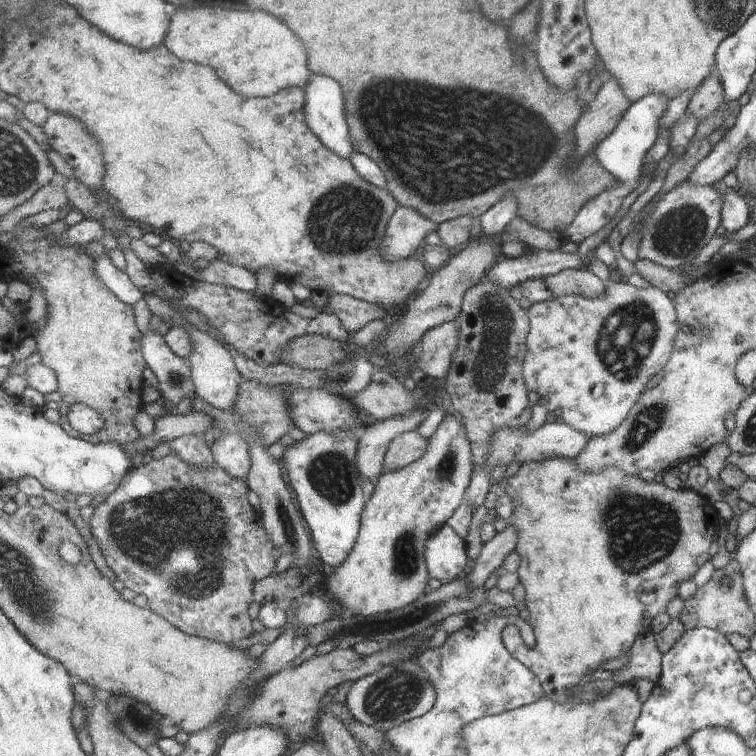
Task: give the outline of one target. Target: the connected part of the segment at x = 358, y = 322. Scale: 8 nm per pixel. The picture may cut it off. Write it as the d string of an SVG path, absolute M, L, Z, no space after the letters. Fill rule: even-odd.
M334 295L326 304L328 313L337 314L343 322L348 336L351 336L373 320L388 322L388 310L348 295Z

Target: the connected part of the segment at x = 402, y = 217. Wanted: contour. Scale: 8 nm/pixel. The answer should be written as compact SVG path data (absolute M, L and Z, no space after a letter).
M401 206L391 218L382 249L390 259L408 259L426 245L428 237L439 226L420 211Z

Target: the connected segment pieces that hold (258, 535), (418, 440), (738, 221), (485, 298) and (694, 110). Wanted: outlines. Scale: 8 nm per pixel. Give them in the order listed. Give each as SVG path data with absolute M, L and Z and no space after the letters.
M172 452L167 458L152 459L146 465L136 465L136 468L130 471L126 478L122 480L119 488L113 491L113 494L110 494L103 504L99 504L94 508L91 520L89 520L91 533L93 538L98 541L98 546L106 559L106 564L118 580L136 595L145 596L148 602L147 607L153 610L155 614L163 616L165 620L170 620L175 628L178 628L181 632L186 632L188 635L226 645L235 644L242 638L249 638L255 632L251 616L249 616L249 606L255 602L255 592L253 592L255 584L259 580L271 576L277 568L277 560L273 558L275 546L273 546L273 542L269 540L269 536L263 528L260 513L253 510L253 506L249 504L249 489L248 482L233 478L227 470L223 470L217 463L215 463L215 466L207 468L207 470L201 470L201 468L195 468L195 466L187 464L185 460L181 460L177 453Z
M415 430L401 433L388 446L386 466L397 468L410 465L427 454L429 440L421 437Z
M715 182L713 187L720 193L720 226L731 235L743 228L750 218L746 203L735 189L726 188L722 182Z
M484 276L480 284L473 286L465 296L462 310L458 316L460 321L460 342L453 358L451 368L446 376L444 400L448 408L462 416L461 422L467 430L467 438L471 442L475 464L483 464L485 458L485 442L493 428L501 428L514 424L514 419L527 406L527 390L523 384L523 358L527 354L526 336L529 322L525 310L518 306L517 300L509 297L507 290L498 288L487 281Z
M712 65L708 76L696 87L687 104L686 113L699 121L715 113L715 110L724 103L721 84L713 76L715 70L716 67Z

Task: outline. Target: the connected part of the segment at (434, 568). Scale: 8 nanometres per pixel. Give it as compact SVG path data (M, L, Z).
M449 524L437 530L425 545L431 579L451 583L470 569L472 563L467 556L467 544Z

